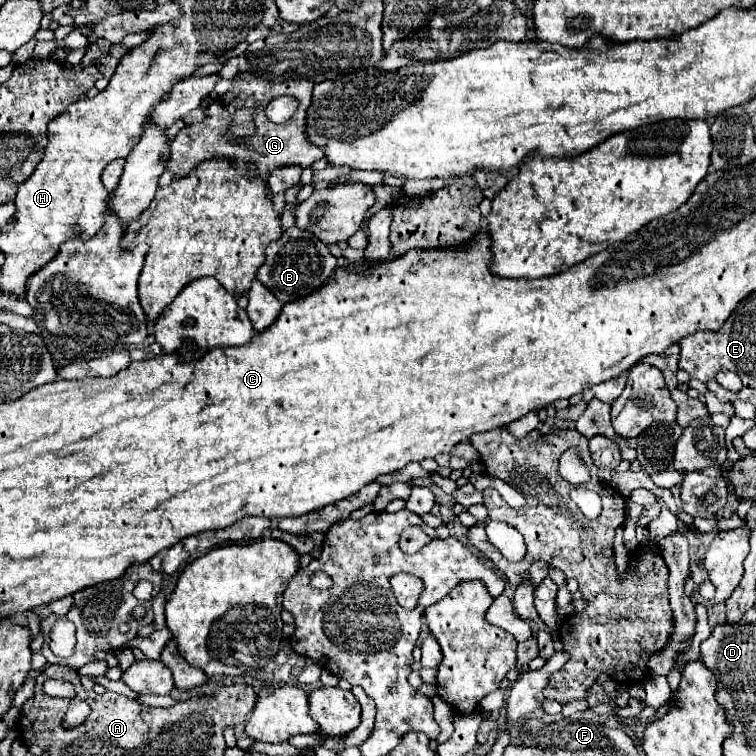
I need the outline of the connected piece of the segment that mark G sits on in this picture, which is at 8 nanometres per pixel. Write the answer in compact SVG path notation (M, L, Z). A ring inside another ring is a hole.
M239 74L239 82L221 98L213 100L213 104L207 108L207 116L199 124L191 124L179 130L171 144L171 158L167 166L177 174L177 178L185 176L191 168L195 168L199 162L211 158L211 156L227 156L237 164L251 162L251 174L257 174L265 178L273 168L279 166L289 166L289 164L299 164L299 166L311 166L313 162L323 158L323 150L319 146L311 146L307 142L307 134L303 134L303 126L307 126L307 108L311 106L311 94L313 94L313 82L311 80L287 80L281 84L261 80L253 74ZM277 96L295 96L301 104L295 112L295 116L285 122L285 124L273 124L267 114L265 106L269 100ZM251 108L253 110L253 124L255 124L255 134L249 138L233 138L229 136L229 124L233 120L233 114L237 110Z

